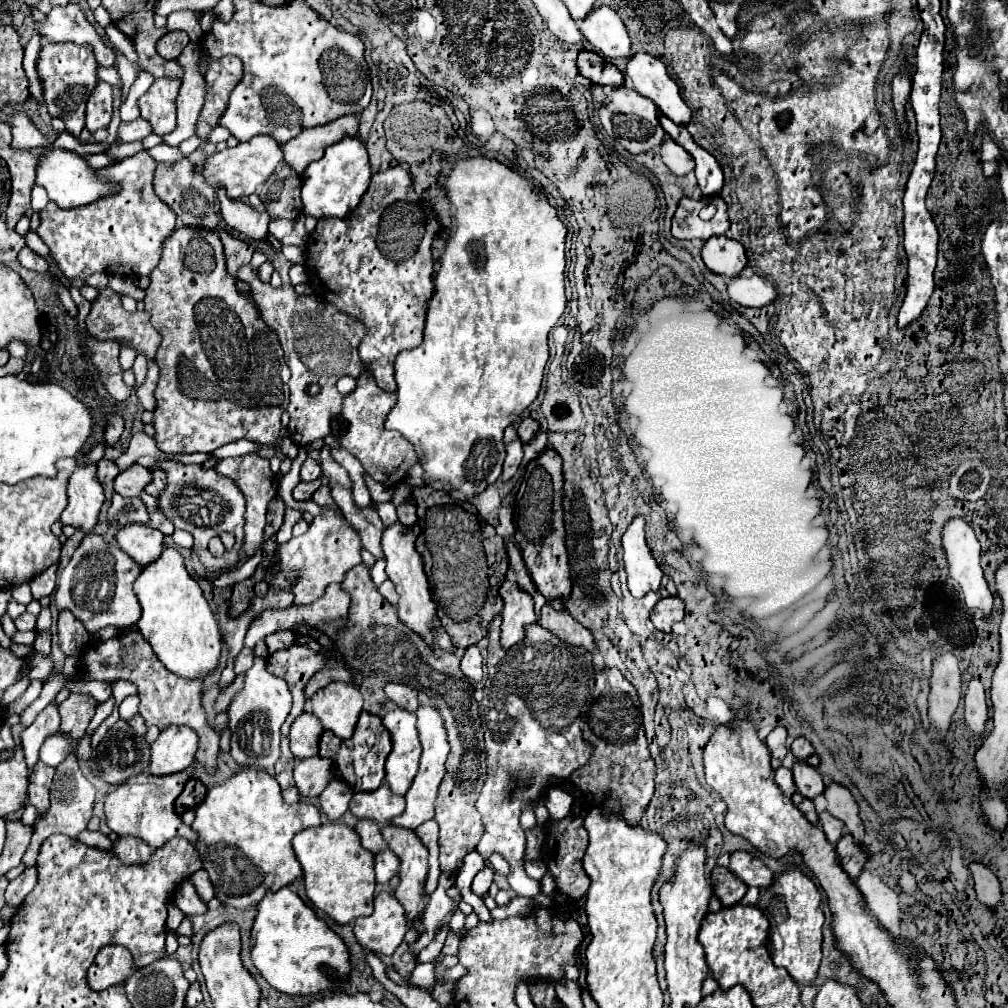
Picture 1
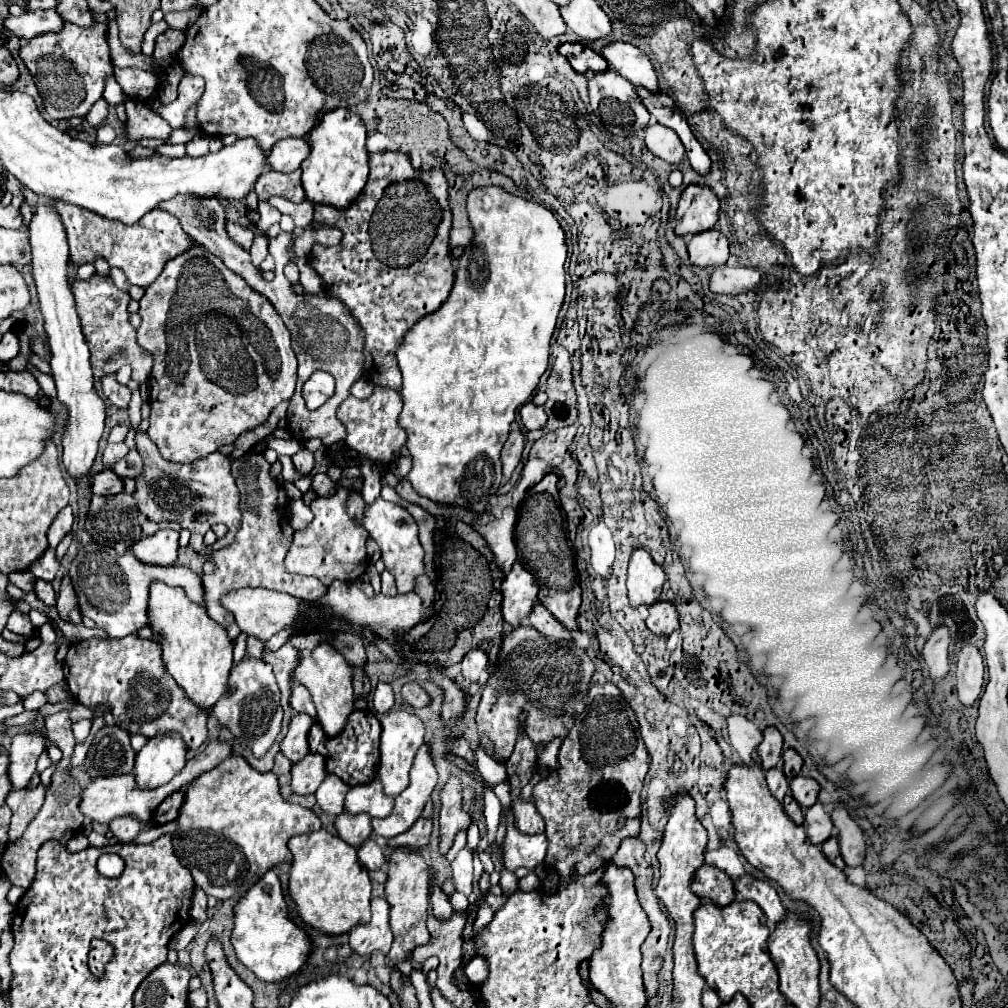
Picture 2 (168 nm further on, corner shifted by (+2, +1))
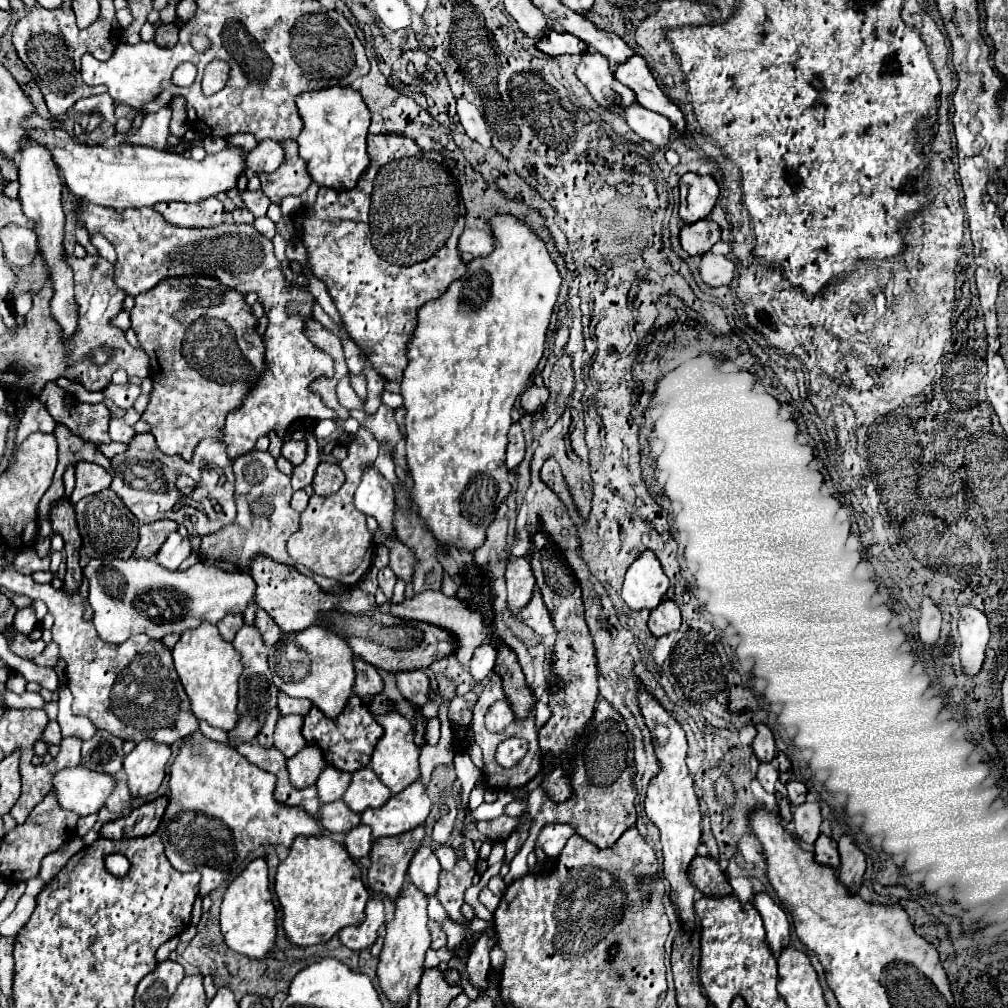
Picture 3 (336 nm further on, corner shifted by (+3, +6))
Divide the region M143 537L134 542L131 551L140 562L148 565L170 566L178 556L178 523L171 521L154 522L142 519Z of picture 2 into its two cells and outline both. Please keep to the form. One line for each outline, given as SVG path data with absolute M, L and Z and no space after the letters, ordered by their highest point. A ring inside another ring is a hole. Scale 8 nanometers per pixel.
M148 518L142 519L141 526L143 529L143 536L153 535L163 529L171 529L176 532L181 531L181 528L180 526L178 526L178 523L173 523L171 521L154 522Z
M163 529L134 542L131 551L140 562L148 565L173 565L179 551L179 532Z

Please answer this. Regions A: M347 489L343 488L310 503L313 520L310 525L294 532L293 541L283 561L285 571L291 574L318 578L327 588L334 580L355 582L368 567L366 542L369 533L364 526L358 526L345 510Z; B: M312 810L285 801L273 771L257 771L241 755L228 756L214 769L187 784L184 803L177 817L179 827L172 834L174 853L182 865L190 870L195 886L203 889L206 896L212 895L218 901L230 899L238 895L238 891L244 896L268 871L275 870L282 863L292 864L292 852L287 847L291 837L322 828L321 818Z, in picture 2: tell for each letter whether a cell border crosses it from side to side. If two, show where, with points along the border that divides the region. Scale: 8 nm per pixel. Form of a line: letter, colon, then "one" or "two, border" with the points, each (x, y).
A: one
B: one

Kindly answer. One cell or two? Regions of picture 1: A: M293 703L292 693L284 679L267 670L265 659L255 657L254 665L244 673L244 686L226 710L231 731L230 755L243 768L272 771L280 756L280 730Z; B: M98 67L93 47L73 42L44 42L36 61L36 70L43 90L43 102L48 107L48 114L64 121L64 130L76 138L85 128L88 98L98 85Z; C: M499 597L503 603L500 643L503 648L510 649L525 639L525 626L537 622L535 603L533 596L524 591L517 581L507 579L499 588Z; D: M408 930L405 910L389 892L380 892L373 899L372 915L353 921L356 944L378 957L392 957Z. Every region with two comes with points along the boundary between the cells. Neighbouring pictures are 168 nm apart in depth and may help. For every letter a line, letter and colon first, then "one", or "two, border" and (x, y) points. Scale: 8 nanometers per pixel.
A: one
B: one
C: one
D: one

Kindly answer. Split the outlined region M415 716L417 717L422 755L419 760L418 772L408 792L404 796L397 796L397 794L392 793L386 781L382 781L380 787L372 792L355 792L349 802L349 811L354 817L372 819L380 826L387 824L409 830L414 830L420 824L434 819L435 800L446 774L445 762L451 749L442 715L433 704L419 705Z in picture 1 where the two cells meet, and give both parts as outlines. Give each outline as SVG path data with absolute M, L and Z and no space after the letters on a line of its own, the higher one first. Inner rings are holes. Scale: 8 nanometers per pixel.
M427 703L419 705L417 712L417 730L422 747L422 755L419 760L419 768L414 781L410 785L408 792L404 794L405 809L402 814L391 818L387 825L414 830L420 824L433 820L435 816L435 800L439 792L440 784L446 774L445 762L450 752L450 746L447 740L447 733L440 711L433 704Z
M388 782L372 792L355 792L349 802L349 811L358 819L372 819L385 826L391 818L404 812L405 798L392 793Z

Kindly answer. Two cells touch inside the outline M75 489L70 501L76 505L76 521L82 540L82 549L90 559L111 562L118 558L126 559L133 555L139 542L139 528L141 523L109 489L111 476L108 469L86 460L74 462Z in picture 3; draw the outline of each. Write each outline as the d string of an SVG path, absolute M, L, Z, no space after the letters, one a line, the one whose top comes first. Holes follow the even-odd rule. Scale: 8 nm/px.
M78 460L74 465L75 489L70 498L73 505L77 505L77 502L86 496L98 494L101 490L109 488L111 476L108 469L86 460Z
M109 488L81 499L76 505L76 521L82 540L82 549L90 559L111 562L118 558L126 559L133 555L139 542L141 523L123 504L121 498Z

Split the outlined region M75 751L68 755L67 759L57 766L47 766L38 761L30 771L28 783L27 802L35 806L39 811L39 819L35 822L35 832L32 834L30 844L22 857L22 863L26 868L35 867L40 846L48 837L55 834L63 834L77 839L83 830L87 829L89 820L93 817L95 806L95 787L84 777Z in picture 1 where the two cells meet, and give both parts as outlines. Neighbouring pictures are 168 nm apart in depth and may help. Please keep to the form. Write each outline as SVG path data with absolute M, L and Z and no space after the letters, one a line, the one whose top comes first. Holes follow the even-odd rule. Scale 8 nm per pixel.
M72 751L71 755L68 755L67 759L64 759L55 769L55 776L50 787L48 811L39 815L39 819L35 822L35 832L32 834L30 844L22 857L21 862L25 864L26 868L36 866L40 846L48 837L63 834L77 839L78 835L87 829L88 822L93 817L96 790L82 774L79 763L77 754Z
M38 761L30 771L27 802L35 806L39 815L48 811L50 787L55 776L55 768Z

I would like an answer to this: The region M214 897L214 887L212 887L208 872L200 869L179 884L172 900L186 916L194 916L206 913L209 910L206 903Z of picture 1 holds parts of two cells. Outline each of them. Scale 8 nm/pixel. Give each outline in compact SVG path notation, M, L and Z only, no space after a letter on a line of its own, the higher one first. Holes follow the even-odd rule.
M204 869L197 870L189 880L191 884L196 888L198 897L205 901L205 903L210 902L214 896L214 887L212 887L211 880L208 877L208 872L205 872Z
M189 879L183 880L182 884L179 884L179 888L177 888L172 900L175 901L178 909L186 916L204 914L209 910L205 901L198 897L196 888L194 888Z

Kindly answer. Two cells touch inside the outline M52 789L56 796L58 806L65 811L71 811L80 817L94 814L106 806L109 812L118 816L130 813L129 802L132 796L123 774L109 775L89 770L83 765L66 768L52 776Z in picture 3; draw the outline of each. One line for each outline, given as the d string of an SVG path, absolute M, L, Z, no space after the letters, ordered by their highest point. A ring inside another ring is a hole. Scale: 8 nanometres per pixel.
M79 765L53 775L52 789L61 809L84 817L103 808L115 781L116 775L102 774Z
M123 774L116 775L115 786L113 792L109 794L104 806L109 812L113 812L118 816L128 815L130 813L129 802L132 796L129 792L128 785Z

